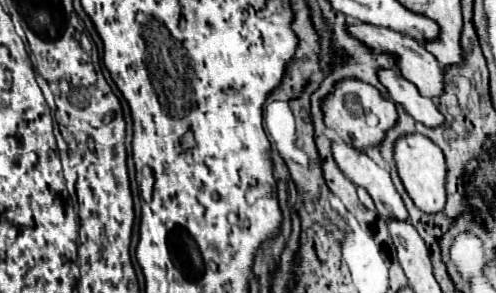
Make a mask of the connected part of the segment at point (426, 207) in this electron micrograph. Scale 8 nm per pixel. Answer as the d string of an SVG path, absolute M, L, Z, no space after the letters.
M411 134L405 138L399 138L395 144L395 162L399 176L413 198L415 206L427 214L437 214L443 212L445 202L447 202L447 192L445 192L445 182L447 182L447 164L445 164L445 154L443 150L433 144L429 138L421 134Z

